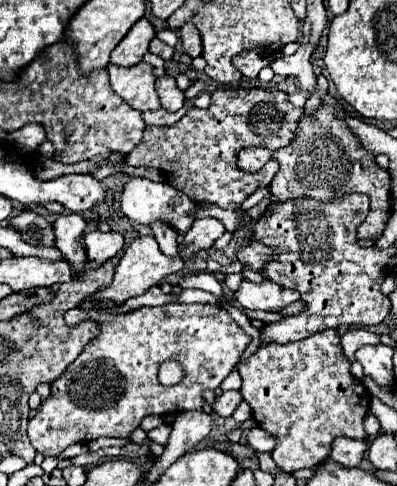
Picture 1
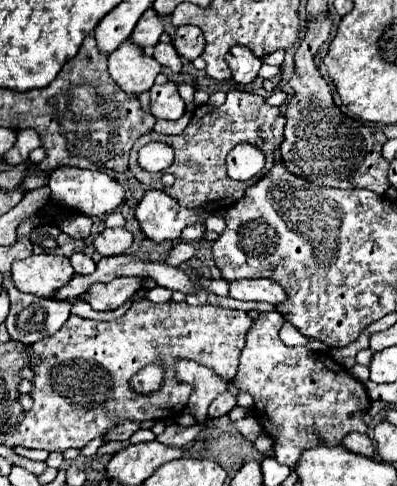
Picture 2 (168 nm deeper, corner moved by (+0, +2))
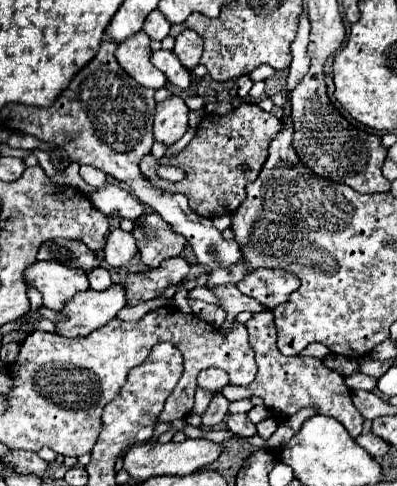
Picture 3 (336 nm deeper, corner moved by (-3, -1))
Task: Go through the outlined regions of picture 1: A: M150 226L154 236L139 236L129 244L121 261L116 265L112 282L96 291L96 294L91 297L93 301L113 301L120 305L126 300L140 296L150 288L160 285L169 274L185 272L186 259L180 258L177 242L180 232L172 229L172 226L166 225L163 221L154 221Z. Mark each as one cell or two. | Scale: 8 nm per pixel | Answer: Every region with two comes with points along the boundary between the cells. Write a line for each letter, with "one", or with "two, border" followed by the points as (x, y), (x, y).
A: two, border (154, 235), (158, 247), (167, 256), (178, 255)

